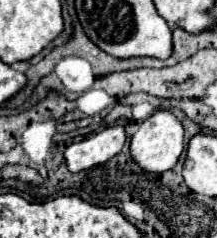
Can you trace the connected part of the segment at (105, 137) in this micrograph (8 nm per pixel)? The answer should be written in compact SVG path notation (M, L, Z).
M113 125L103 129L101 133L89 135L79 143L73 143L65 149L67 169L71 173L79 173L97 165L107 163L115 157L125 145L125 129L121 125Z

